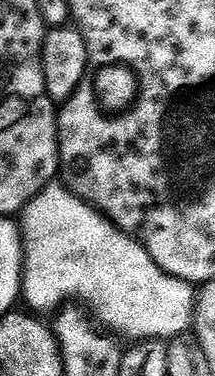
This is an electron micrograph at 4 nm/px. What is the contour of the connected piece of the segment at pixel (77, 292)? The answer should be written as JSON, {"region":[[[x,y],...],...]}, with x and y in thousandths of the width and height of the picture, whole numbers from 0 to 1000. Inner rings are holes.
{"region":[[[237,492],[186,511],[93,572],[116,702],[102,715],[112,806],[158,832],[265,830],[321,795],[367,795],[437,824],[433,846],[479,872],[516,870],[526,888],[591,891],[605,907],[753,902],[879,883],[902,846],[912,774],[860,742],[823,742],[726,705],[637,633],[563,614],[470,561],[363,527],[288,492]]]}

